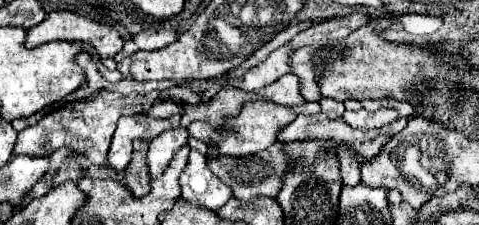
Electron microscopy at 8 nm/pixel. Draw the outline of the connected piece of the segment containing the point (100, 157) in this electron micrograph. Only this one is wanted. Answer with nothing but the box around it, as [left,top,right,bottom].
[17,51,259,165]

